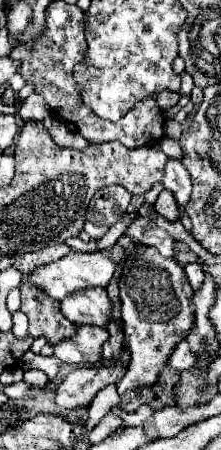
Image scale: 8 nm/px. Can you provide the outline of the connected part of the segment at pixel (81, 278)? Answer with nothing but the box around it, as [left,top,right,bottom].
[29,244,125,300]

